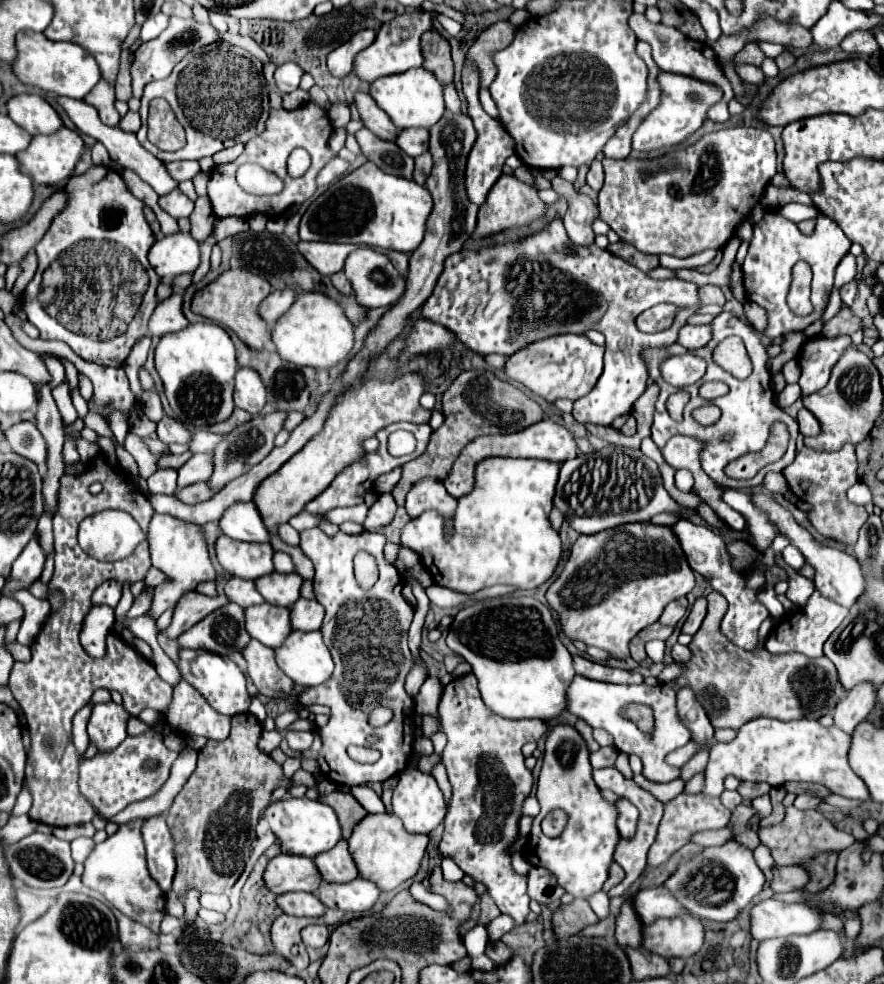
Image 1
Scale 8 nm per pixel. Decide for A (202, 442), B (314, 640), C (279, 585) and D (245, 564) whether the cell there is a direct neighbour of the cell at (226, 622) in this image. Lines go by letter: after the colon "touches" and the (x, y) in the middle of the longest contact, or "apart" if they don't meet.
A: apart
B: apart
C: apart
D: apart

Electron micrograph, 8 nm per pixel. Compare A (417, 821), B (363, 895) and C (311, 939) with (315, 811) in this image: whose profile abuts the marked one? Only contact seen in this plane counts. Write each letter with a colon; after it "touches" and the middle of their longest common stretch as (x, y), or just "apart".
A: apart
B: apart
C: apart

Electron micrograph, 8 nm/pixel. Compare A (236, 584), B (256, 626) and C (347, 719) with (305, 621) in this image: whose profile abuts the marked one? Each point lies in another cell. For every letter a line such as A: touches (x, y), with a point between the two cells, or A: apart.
A: apart
B: touches (289, 619)
C: touches (324, 612)

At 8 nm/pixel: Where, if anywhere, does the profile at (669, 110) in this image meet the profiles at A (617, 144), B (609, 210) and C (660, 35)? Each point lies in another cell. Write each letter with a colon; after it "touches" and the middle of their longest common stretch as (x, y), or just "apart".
A: touches (636, 130)
B: touches (676, 146)
C: touches (701, 80)

